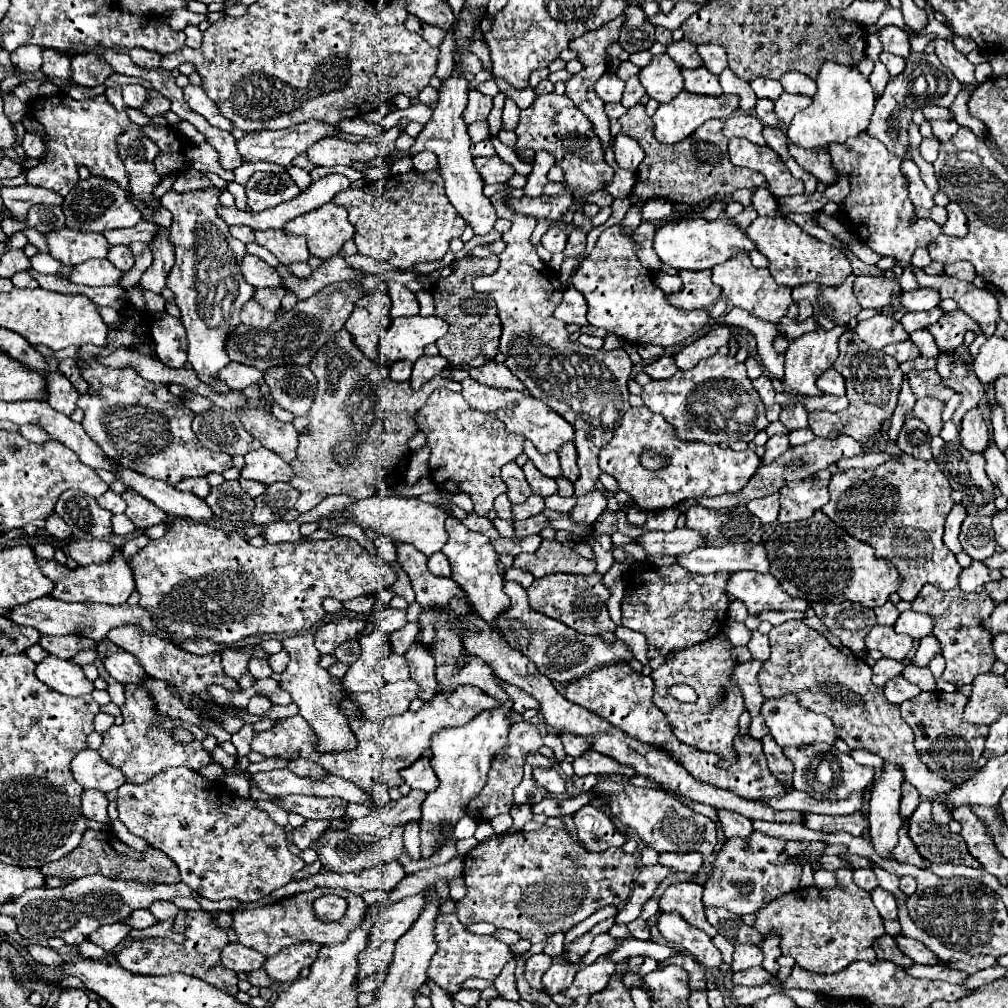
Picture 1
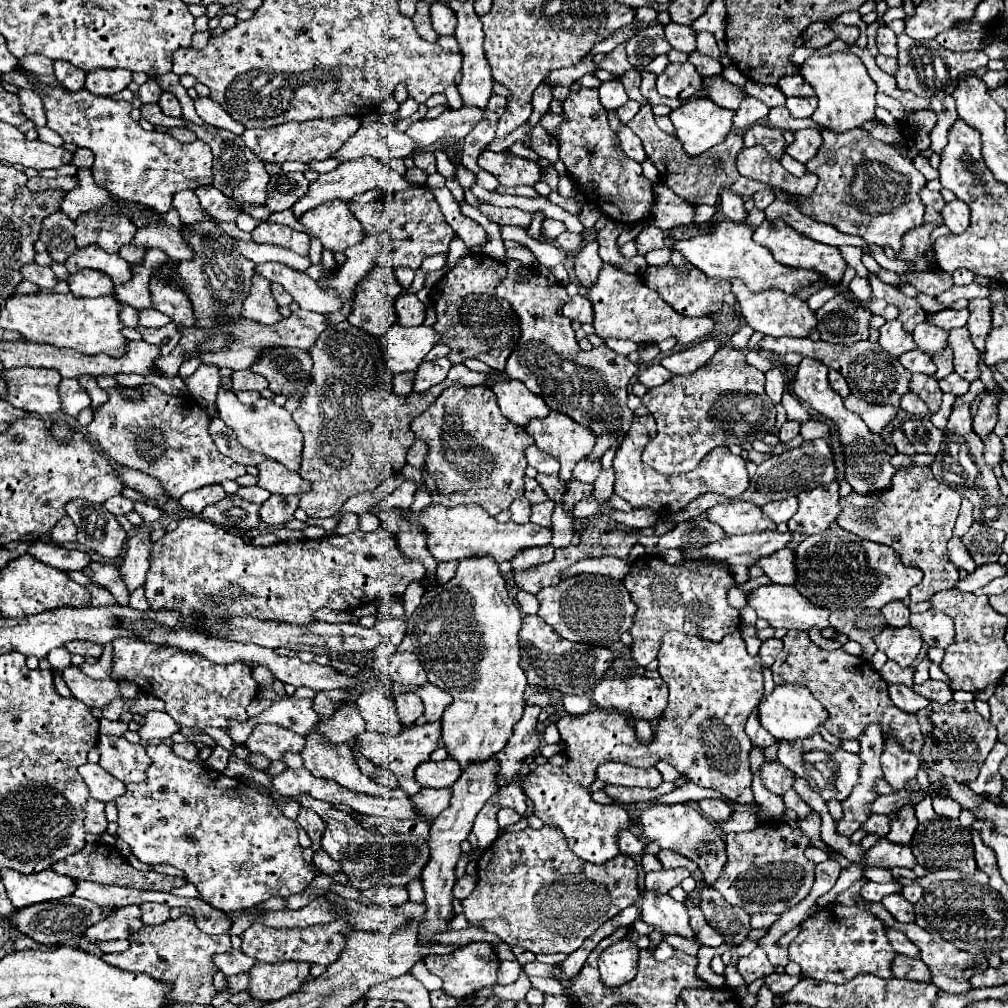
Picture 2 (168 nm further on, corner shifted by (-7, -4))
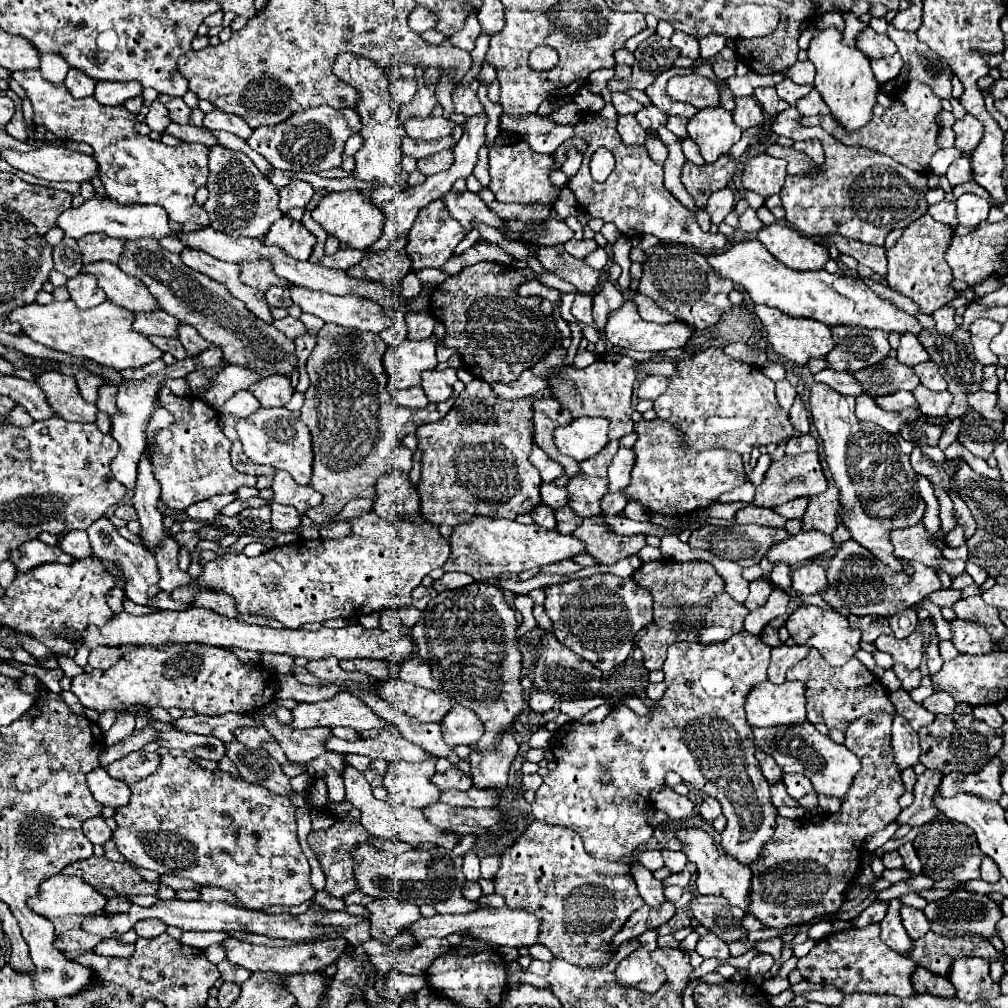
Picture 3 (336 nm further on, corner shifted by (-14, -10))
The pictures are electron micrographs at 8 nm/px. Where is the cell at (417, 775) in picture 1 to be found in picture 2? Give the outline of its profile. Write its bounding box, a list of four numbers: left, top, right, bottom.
[415,758,461,788]

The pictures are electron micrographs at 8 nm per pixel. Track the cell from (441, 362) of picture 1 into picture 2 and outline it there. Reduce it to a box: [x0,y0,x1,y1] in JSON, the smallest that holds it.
[413,358,451,392]

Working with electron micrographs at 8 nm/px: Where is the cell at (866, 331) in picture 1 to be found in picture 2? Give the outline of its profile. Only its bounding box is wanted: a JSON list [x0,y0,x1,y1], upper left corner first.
[879,320,917,356]

